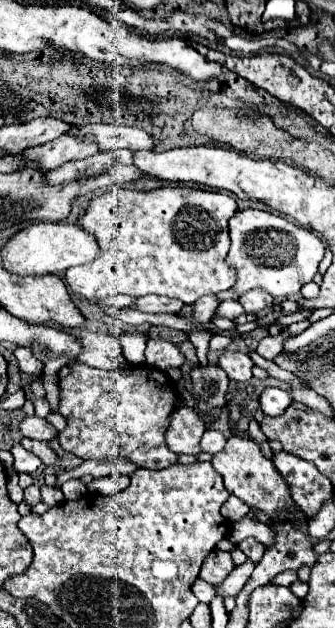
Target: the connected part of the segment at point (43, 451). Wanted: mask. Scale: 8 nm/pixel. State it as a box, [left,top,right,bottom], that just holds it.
[21,437,59,465]

